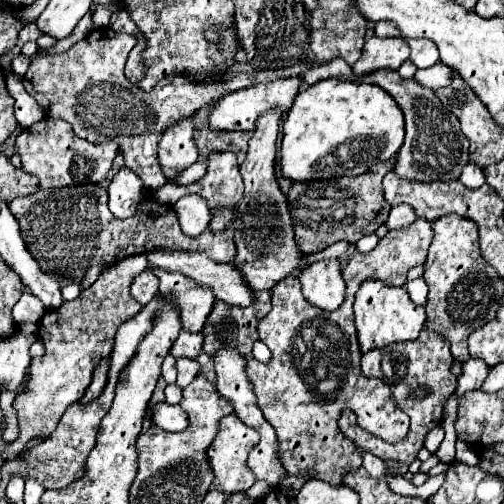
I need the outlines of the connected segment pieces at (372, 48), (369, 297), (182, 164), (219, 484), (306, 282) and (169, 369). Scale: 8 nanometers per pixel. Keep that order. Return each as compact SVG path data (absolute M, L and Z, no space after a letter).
M372 36L366 40L362 48L360 60L352 66L354 76L366 76L376 70L388 68L388 70L398 70L410 56L406 48L406 42L402 38L378 38Z
M364 280L354 302L354 316L356 316L356 330L360 340L360 350L368 352L374 348L384 348L394 342L416 340L420 330L426 322L424 306L418 306L410 300L406 288L386 286L382 280Z
M180 120L174 128L168 128L158 146L158 158L162 172L168 182L174 182L190 164L198 160L198 150L192 140L194 124L192 120Z
M230 414L230 416L226 416L226 420L222 420L222 428L218 430L218 436L208 452L208 460L214 468L214 484L210 486L210 490L222 488L222 492L226 492L230 496L234 492L248 490L256 482L252 470L246 464L246 456L258 444L258 440L260 440L260 434L254 432L254 428L246 426L238 416Z
M336 258L310 264L302 272L300 284L306 300L326 312L338 310L344 302L346 284L340 272L340 262Z
M170 354L164 358L164 364L162 364L162 376L164 376L164 380L166 380L168 384L176 382L176 358L170 356Z

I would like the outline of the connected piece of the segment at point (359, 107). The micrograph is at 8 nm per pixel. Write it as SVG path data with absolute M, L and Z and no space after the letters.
M326 78L300 92L284 118L282 176L294 182L360 176L372 164L392 158L402 140L404 116L392 96L374 84Z

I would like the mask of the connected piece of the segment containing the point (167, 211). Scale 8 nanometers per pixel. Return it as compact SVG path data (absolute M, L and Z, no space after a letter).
M76 186L76 188L54 188L38 190L34 196L14 198L10 212L20 224L20 234L26 242L28 252L40 264L42 272L54 272L68 280L80 282L90 266L114 266L126 256L152 252L156 248L178 248L192 252L206 252L206 256L222 262L230 262L236 256L234 244L235 228L226 226L222 234L209 229L194 238L182 234L176 212L168 204L158 204L152 194L138 205L132 218L118 220L108 210L108 196L100 186Z

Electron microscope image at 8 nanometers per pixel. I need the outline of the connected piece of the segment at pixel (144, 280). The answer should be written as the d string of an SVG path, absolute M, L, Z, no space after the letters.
M150 268L148 270L142 270L134 278L130 292L132 292L134 300L138 300L142 306L146 306L158 294L158 278L154 276L154 272Z

